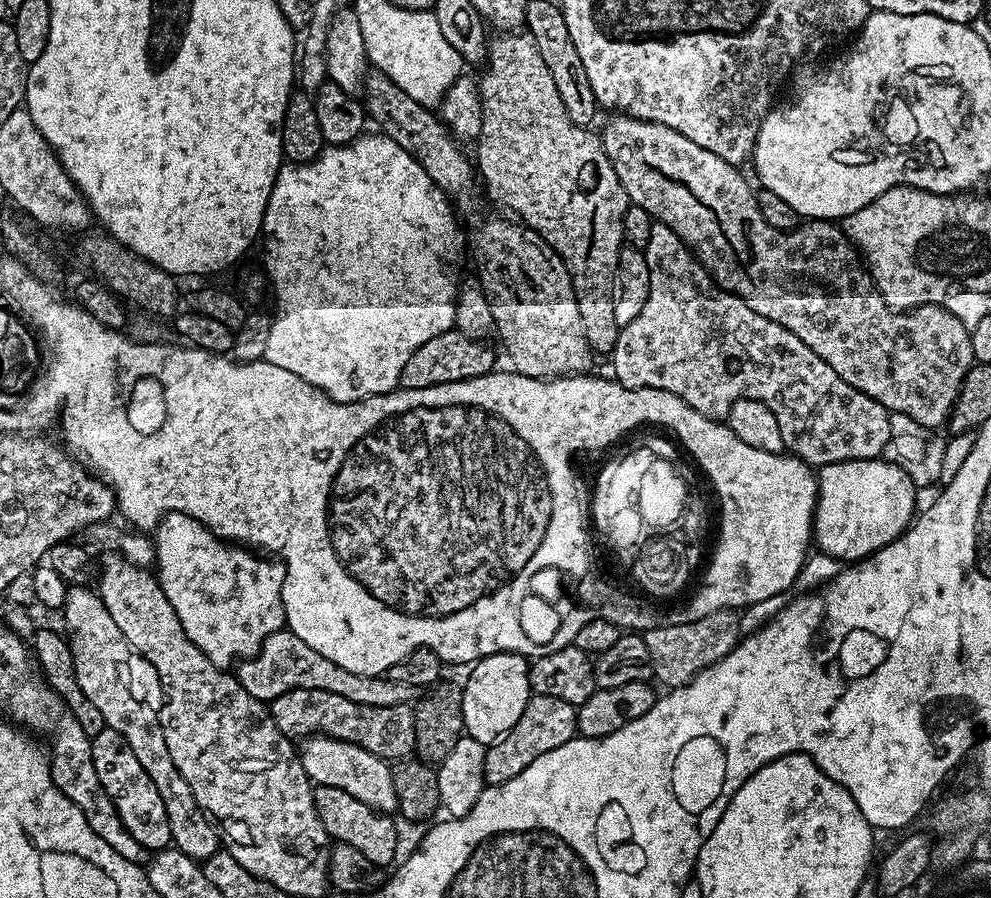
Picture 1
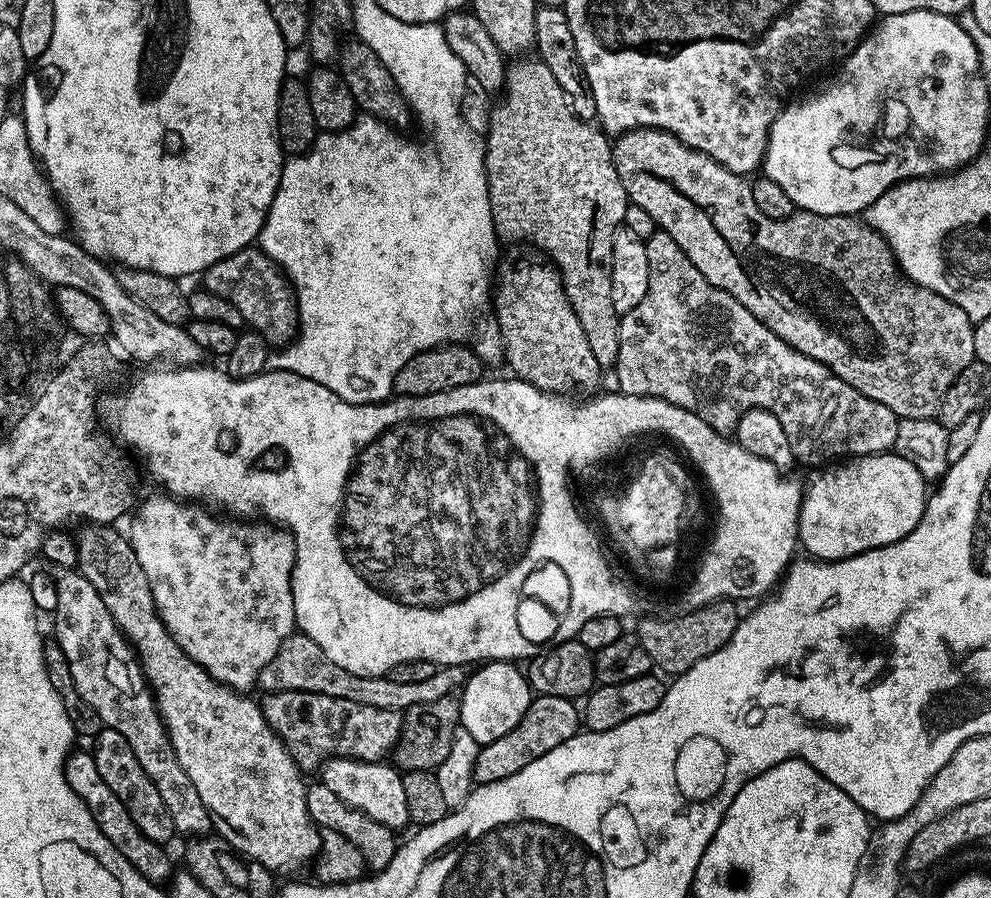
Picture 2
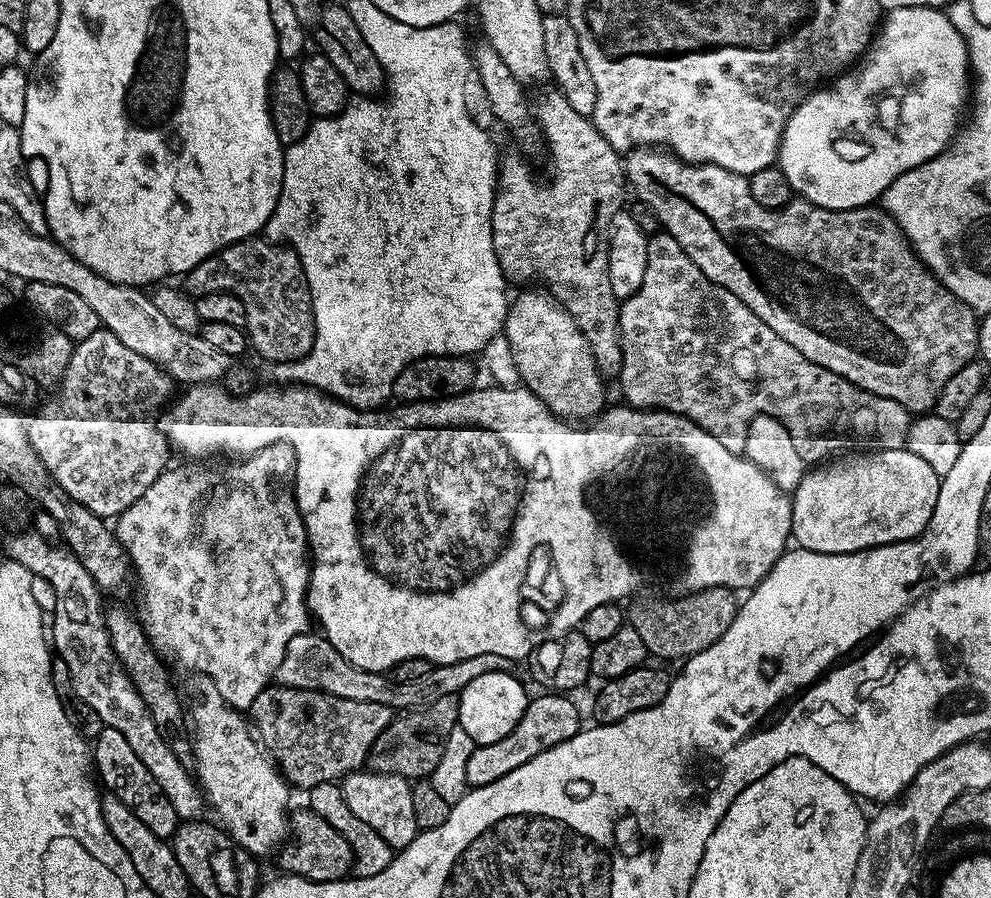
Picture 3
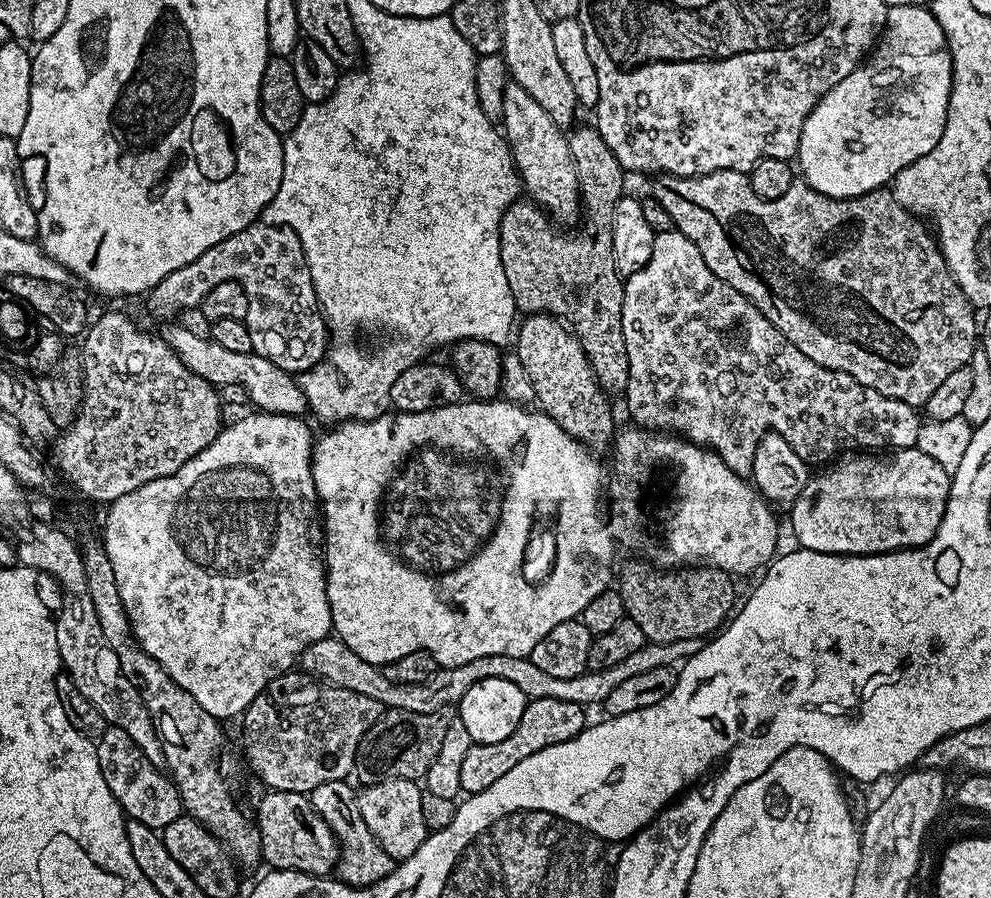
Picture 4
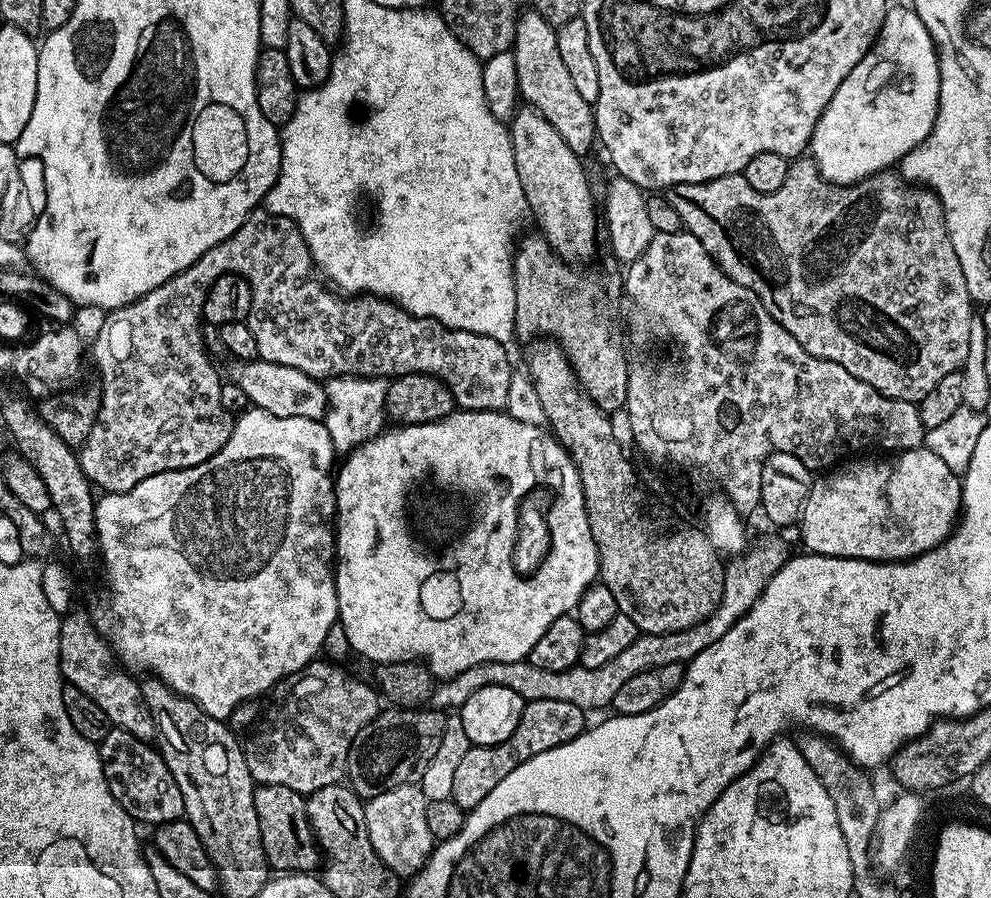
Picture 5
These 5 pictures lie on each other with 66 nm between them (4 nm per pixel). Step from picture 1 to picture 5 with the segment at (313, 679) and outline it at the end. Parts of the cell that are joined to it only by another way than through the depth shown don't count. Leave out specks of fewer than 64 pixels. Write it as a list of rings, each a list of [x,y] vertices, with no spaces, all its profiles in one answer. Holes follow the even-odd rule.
[[[764,536],[761,540],[753,539],[739,556],[727,561],[724,570],[722,598],[716,609],[694,627],[681,632],[669,632],[667,636],[637,635],[636,640],[630,642],[630,646],[626,646],[626,650],[622,650],[622,654],[618,654],[610,662],[606,662],[606,666],[598,666],[597,668],[577,666],[559,672],[558,670],[542,670],[542,666],[534,666],[527,659],[518,662],[482,662],[478,666],[470,666],[470,670],[462,670],[462,674],[452,676],[448,680],[440,680],[433,687],[430,699],[431,707],[436,710],[459,710],[466,702],[466,698],[470,698],[470,694],[482,690],[482,686],[506,686],[506,690],[514,690],[514,694],[521,696],[525,702],[529,700],[557,700],[558,702],[570,702],[585,710],[604,707],[607,709],[611,705],[614,694],[618,694],[618,689],[625,682],[630,682],[630,678],[634,678],[639,672],[649,672],[651,668],[670,666],[671,664],[687,665],[702,650],[706,650],[706,646],[714,646],[714,642],[718,642],[718,638],[722,638],[722,634],[726,634],[726,630],[734,627],[747,612],[752,610],[754,602],[764,593],[764,587],[770,582],[770,578],[774,578],[774,574],[778,574],[778,570],[788,559],[790,559],[790,551],[788,552],[787,546],[778,537]]]

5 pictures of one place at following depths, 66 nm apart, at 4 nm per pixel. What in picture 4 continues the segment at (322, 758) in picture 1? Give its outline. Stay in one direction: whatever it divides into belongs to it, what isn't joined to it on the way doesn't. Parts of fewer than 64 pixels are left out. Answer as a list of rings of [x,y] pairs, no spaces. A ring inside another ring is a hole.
[[[383,780],[369,784],[359,789],[356,801],[366,826],[370,826],[370,834],[393,862],[410,858],[430,834],[426,822],[422,822],[422,788],[417,781]]]

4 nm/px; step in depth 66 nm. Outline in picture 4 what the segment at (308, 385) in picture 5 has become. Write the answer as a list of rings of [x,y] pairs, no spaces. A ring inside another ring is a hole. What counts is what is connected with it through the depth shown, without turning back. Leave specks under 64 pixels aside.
[[[173,326],[166,333],[169,348],[176,351],[176,356],[198,378],[210,382],[213,386],[221,386],[226,383],[241,385],[246,388],[251,403],[259,411],[273,412],[283,416],[303,417],[309,411],[306,396],[299,388],[297,377],[291,372],[282,370],[274,362],[262,358],[257,352],[237,354],[234,350],[225,350],[218,346],[218,342],[211,339],[197,338],[179,326]]]

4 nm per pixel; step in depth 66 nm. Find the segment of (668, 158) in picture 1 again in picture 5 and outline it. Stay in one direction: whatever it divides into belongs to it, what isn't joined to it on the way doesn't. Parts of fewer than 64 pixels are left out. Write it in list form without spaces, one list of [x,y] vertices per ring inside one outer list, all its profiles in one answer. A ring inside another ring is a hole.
[[[800,158],[789,163],[788,177],[774,194],[758,194],[758,190],[750,190],[750,182],[742,174],[723,176],[707,180],[701,184],[679,184],[667,189],[667,200],[682,218],[684,228],[702,242],[702,246],[712,256],[722,271],[738,286],[746,286],[766,306],[766,310],[783,326],[792,337],[807,350],[811,356],[820,360],[829,360],[841,364],[854,378],[874,386],[884,396],[892,400],[927,401],[930,390],[946,378],[946,374],[959,372],[964,365],[966,350],[970,344],[970,322],[974,319],[972,312],[973,298],[968,293],[966,274],[962,274],[962,262],[958,262],[958,254],[954,254],[954,246],[950,242],[948,227],[944,221],[944,207],[936,193],[927,186],[917,186],[904,179],[896,170],[876,172],[856,184],[829,184],[823,180],[816,169],[816,161],[811,158]]]

